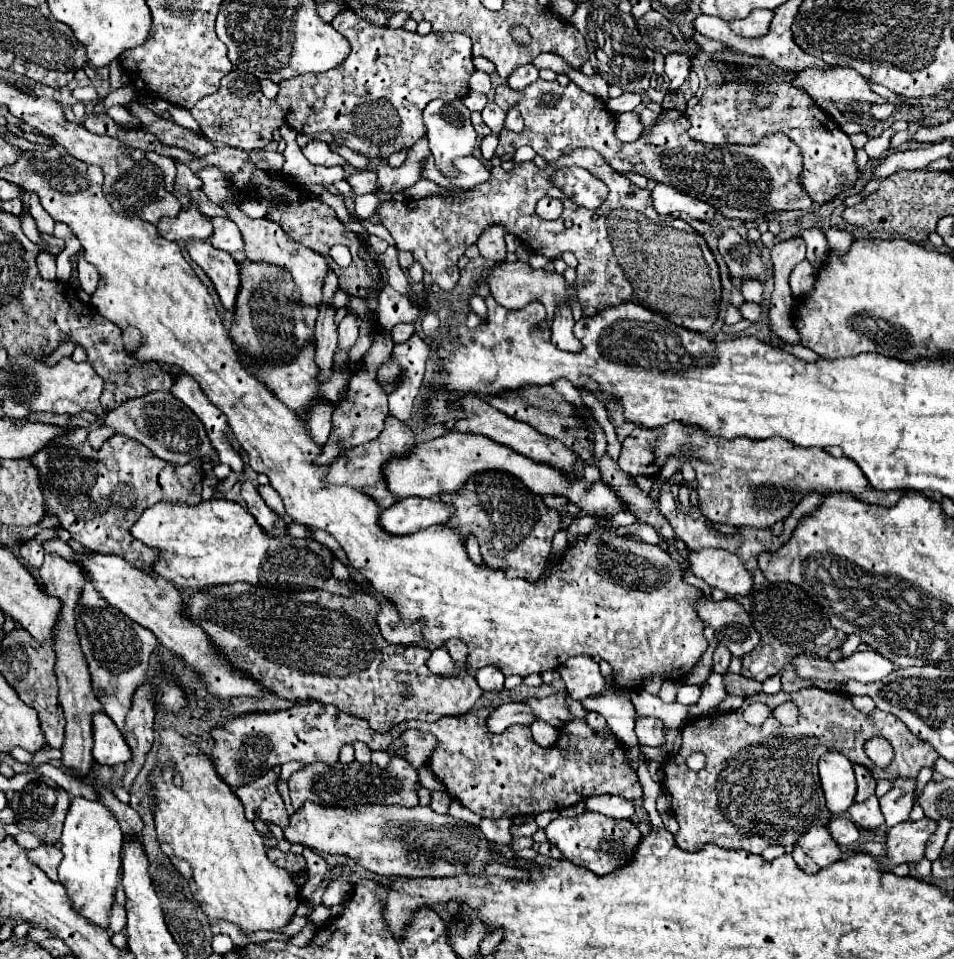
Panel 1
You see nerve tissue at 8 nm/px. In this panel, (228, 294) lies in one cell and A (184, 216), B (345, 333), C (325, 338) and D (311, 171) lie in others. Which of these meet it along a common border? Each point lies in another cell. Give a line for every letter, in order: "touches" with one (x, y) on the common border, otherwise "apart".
A: touches (197, 239)
B: apart
C: apart
D: apart

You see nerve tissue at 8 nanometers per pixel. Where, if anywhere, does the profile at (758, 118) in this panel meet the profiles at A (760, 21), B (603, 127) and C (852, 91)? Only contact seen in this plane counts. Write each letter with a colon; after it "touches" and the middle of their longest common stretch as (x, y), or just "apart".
A: apart
B: touches (752, 144)
C: touches (805, 92)

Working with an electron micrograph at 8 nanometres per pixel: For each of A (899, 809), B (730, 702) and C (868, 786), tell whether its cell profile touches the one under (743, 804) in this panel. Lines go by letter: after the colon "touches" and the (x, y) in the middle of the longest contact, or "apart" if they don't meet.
A: touches (904, 776)
B: touches (733, 709)
C: touches (867, 767)

